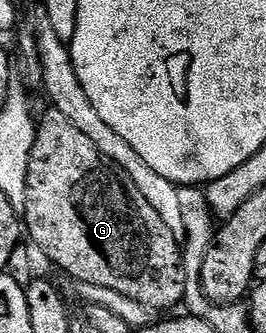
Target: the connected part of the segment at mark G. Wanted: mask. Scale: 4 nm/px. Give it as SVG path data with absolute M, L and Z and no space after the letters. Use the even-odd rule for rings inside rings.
M49 109L46 110L45 116L40 116L37 125L37 136L35 137L35 149L31 149L31 165L27 169L27 193L25 194L25 205L23 208L23 227L33 238L32 246L42 251L55 266L61 271L66 271L77 283L91 282L92 285L101 285L104 288L113 289L121 293L124 297L129 297L140 304L151 305L152 308L159 312L168 312L168 307L184 304L185 302L185 264L183 262L182 244L173 236L171 229L167 229L167 225L159 218L159 213L155 213L155 209L151 209L151 205L147 202L147 197L143 197L143 193L139 193L139 189L135 189L135 185L127 178L117 166L107 157L103 157L103 153L99 153L99 149L95 149L95 145L91 145L91 140L84 133L79 133L79 129L75 129L75 125L71 125L71 121L67 121L67 117L63 117L63 113Z

